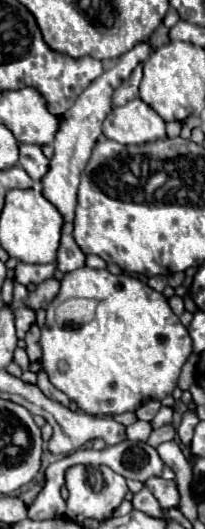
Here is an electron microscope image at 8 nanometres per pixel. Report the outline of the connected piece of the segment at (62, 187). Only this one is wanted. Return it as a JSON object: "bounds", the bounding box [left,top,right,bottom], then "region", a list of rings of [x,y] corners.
{"bounds":[41,41,151,273],"region":[[[147,41],[135,45],[129,53],[121,55],[101,77],[97,77],[75,101],[75,105],[61,117],[61,127],[55,135],[55,141],[53,141],[53,147],[55,147],[55,153],[49,161],[49,171],[45,173],[45,177],[41,179],[41,185],[43,185],[43,197],[47,201],[51,201],[57,211],[63,215],[63,229],[61,229],[61,241],[59,241],[59,249],[57,249],[57,259],[55,259],[55,265],[59,271],[63,273],[69,273],[73,269],[79,269],[85,265],[85,255],[81,253],[81,249],[77,247],[77,243],[73,241],[73,213],[75,213],[75,207],[77,207],[77,187],[79,187],[79,175],[81,171],[85,169],[87,161],[89,161],[89,155],[91,155],[91,149],[97,141],[97,137],[101,135],[101,123],[103,119],[109,115],[111,111],[111,95],[113,95],[113,89],[119,87],[119,83],[123,79],[127,79],[131,75],[131,71],[135,69],[137,63],[145,61],[147,57],[151,55],[151,47]]]}

